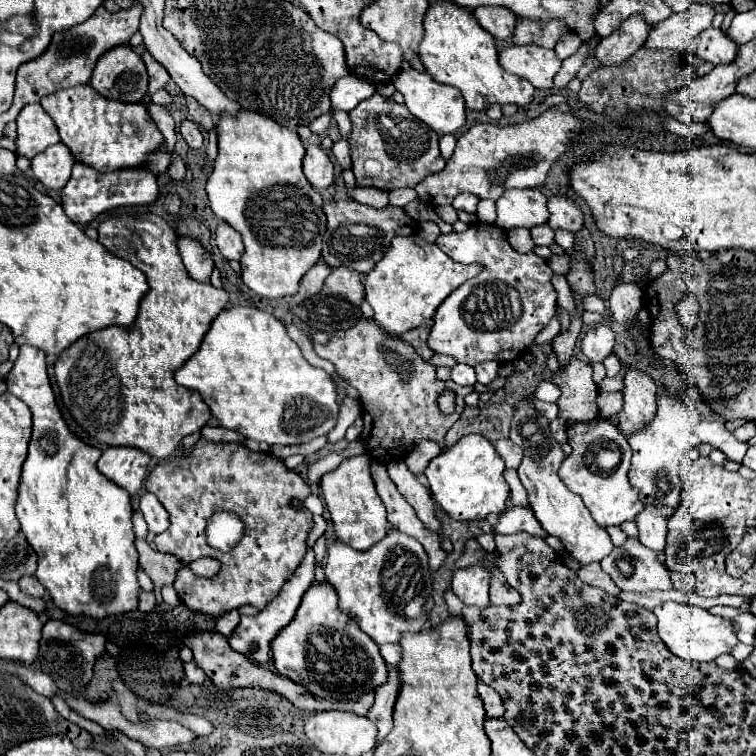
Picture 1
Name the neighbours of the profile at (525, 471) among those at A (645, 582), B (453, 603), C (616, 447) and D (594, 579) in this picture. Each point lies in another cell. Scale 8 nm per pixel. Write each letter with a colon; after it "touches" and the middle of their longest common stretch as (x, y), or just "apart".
A: touches (607, 555)
B: apart
C: touches (578, 495)
D: touches (590, 564)

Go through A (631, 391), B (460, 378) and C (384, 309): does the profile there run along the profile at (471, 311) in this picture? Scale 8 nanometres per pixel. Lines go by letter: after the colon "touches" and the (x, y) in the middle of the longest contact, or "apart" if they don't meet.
A: apart
B: touches (466, 363)
C: touches (460, 263)

